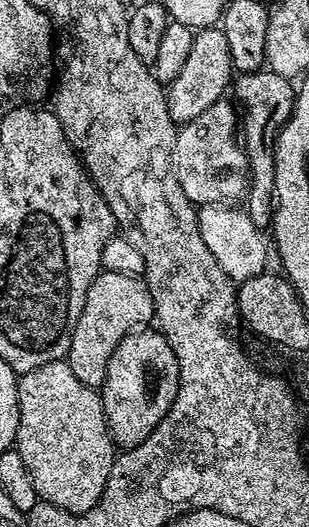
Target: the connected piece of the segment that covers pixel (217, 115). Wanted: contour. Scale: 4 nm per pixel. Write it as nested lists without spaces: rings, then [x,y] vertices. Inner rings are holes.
[[[221,100],[210,104],[202,116],[183,123],[176,132],[172,149],[172,173],[178,184],[182,184],[182,192],[186,192],[186,196],[197,207],[235,207],[248,196],[248,155],[244,153],[238,137],[237,107],[229,102]]]

